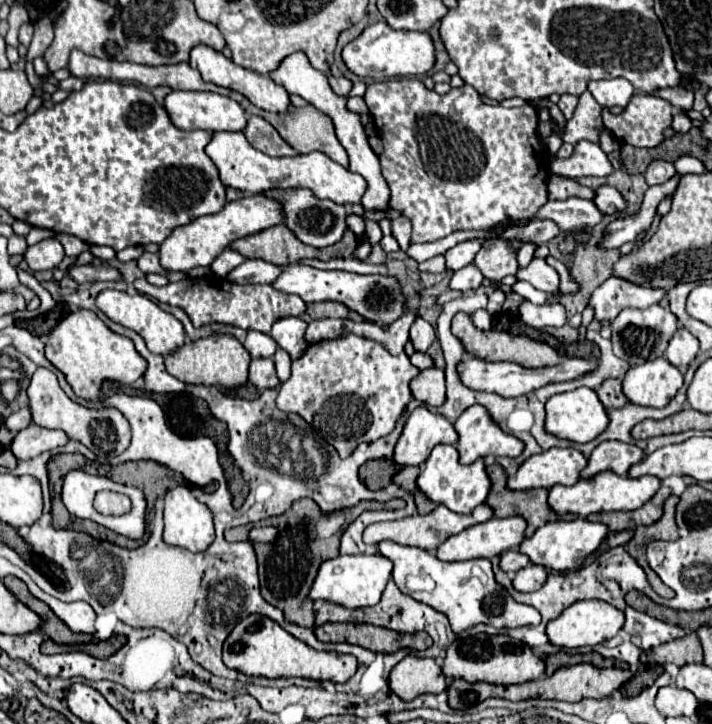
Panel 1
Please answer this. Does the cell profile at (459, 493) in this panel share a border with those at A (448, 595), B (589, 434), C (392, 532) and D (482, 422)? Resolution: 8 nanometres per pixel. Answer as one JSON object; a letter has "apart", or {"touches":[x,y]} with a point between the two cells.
{"A":"apart","B":"apart","C":{"touches":[459,512]},"D":{"touches":[463,462]}}

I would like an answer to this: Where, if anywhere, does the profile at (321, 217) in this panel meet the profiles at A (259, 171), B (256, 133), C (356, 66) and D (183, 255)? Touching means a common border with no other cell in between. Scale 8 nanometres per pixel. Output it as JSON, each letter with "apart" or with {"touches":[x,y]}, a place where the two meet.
{"A":{"touches":[310,190]},"B":"apart","C":"apart","D":{"touches":[280,202]}}

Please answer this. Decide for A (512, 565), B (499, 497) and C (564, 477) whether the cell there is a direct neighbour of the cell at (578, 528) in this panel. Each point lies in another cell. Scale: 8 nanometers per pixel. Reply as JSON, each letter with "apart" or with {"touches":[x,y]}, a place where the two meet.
{"A":{"touches":[525,554]},"B":{"touches":[542,525]},"C":"apart"}

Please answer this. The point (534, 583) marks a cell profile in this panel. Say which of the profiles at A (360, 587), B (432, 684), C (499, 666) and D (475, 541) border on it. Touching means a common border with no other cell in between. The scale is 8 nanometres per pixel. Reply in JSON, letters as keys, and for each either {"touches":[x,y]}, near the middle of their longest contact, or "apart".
{"A":"apart","B":"apart","C":"apart","D":"apart"}

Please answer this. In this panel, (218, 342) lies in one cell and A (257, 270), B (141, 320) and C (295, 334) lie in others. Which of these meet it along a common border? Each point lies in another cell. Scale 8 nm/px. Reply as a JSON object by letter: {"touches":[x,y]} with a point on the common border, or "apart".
{"A":"apart","B":{"touches":[175,348]},"C":"apart"}

